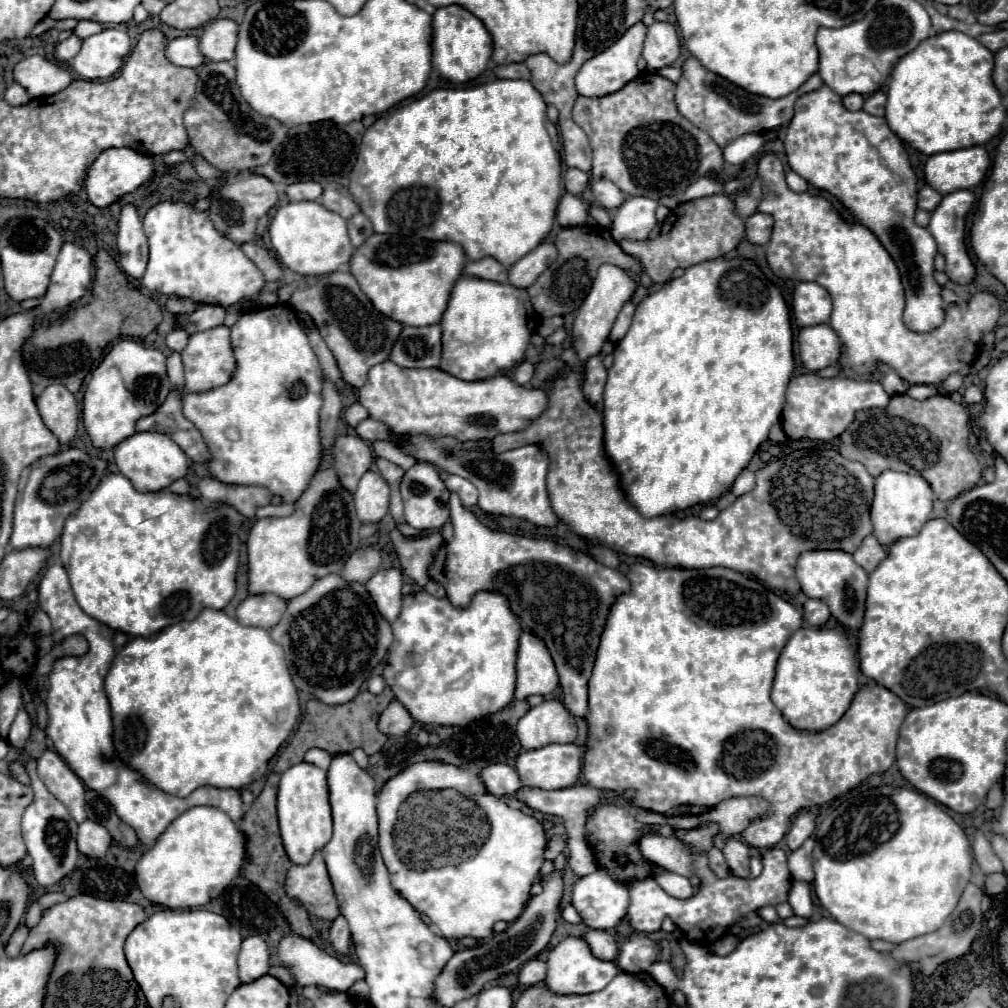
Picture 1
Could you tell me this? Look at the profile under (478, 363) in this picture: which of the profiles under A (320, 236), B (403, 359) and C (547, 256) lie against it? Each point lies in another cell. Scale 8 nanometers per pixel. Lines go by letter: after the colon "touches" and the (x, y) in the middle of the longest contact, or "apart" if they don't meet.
A: apart
B: touches (441, 344)
C: touches (515, 286)

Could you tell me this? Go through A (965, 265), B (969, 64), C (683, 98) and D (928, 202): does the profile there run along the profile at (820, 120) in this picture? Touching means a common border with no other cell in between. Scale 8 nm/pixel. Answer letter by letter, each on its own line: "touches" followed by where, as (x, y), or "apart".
A: touches (933, 238)
B: touches (893, 132)
C: touches (795, 102)
D: touches (916, 197)

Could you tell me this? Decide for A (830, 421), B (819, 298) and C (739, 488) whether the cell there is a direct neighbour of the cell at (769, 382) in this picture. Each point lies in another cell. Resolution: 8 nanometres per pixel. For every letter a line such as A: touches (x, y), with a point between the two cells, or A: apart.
A: touches (784, 397)
B: touches (791, 315)
C: touches (737, 476)

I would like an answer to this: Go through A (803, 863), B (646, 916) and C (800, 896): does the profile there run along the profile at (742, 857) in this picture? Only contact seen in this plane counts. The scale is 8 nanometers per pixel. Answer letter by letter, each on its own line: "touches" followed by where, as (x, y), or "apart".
A: apart
B: touches (740, 877)
C: apart

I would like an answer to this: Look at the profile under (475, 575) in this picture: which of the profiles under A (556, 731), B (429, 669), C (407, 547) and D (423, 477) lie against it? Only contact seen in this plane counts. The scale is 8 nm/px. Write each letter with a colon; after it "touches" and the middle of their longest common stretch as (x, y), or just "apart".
A: touches (567, 709)
B: touches (489, 591)
C: touches (431, 561)
D: touches (448, 505)

